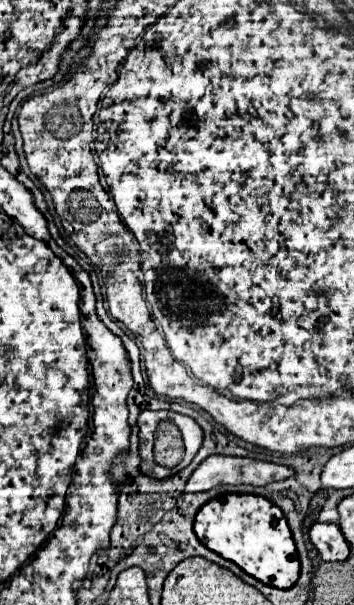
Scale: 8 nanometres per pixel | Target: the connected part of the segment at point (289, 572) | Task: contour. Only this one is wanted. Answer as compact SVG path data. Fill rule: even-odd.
M223 494L203 504L195 516L197 538L213 552L235 562L253 578L275 586L291 588L299 578L299 558L283 512L263 496Z

